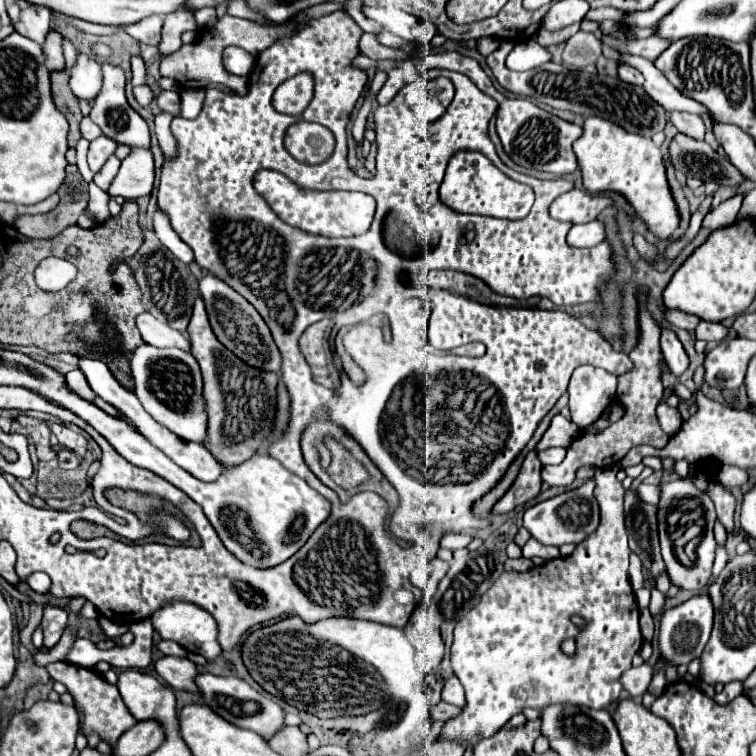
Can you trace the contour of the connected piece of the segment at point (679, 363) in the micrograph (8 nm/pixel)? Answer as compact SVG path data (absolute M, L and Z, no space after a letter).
M670 329L662 331L662 335L660 335L660 347L662 347L662 355L664 355L664 361L666 361L668 369L676 377L680 377L688 369L690 361L688 361L688 355L686 355L682 343L674 335L674 331L670 331Z

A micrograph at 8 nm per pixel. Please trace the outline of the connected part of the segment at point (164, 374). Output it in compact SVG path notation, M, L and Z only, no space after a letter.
M140 345L130 357L136 395L144 409L164 427L186 441L206 443L206 397L202 397L202 371L198 361L182 349Z

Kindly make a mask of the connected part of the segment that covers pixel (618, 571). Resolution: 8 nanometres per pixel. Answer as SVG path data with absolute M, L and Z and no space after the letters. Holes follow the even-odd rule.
M612 465L612 467L606 467L606 469L596 469L596 475L594 475L594 481L596 483L594 489L595 498L598 499L598 505L600 505L600 525L594 533L590 533L590 537L586 541L582 541L582 545L576 545L574 553L570 557L558 557L558 559L552 559L540 567L532 567L528 571L502 571L502 577L498 577L498 581L494 581L494 585L480 597L480 603L476 607L472 607L458 623L456 623L456 629L454 629L454 643L452 643L452 669L454 669L454 675L460 679L460 683L464 685L466 689L466 707L462 709L460 717L448 721L440 733L442 739L464 739L468 745L474 745L478 743L480 739L484 737L492 737L496 731L500 731L516 713L522 713L524 709L528 707L534 707L534 709L546 709L546 705L552 705L552 703L570 703L570 705L582 705L582 707L590 707L590 709L608 709L610 705L614 705L620 697L620 691L622 691L622 683L620 683L620 677L626 669L632 667L632 657L640 651L642 647L642 633L640 633L640 625L638 625L638 617L640 617L640 611L638 611L638 605L636 605L636 597L634 597L634 591L632 591L632 585L630 585L630 579L628 579L628 555L630 555L630 547L628 547L628 533L626 533L626 527L624 527L624 507L622 507L622 501L624 501L624 487L622 483L616 479L616 473L618 473L620 465ZM572 615L580 615L586 619L586 629L584 631L578 631L572 623L570 623L570 617ZM564 639L576 639L576 655L574 657L568 657L564 651L562 651L562 641Z

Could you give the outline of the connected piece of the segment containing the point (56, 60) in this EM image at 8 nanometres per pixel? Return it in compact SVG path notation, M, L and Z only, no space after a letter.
M50 31L44 45L46 69L48 71L62 71L64 69L64 51L62 51L62 35L58 31Z

